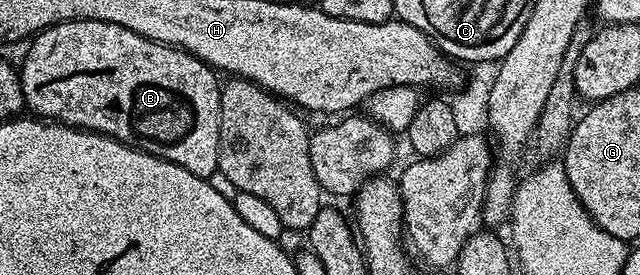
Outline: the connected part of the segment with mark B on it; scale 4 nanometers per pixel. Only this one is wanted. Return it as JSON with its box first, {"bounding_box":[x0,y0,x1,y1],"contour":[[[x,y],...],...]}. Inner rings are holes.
{"bounding_box":[19,21,221,179],"contour":[[[59,21],[40,30],[30,44],[19,70],[24,104],[35,116],[117,137],[122,143],[186,167],[186,171],[205,179],[218,170],[221,82],[216,81],[211,65],[185,49],[163,45],[105,21]]]}

